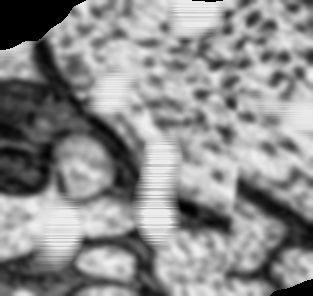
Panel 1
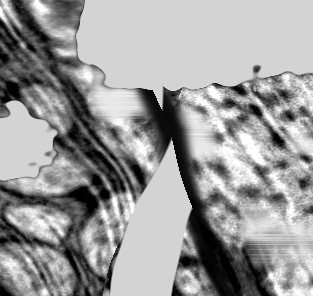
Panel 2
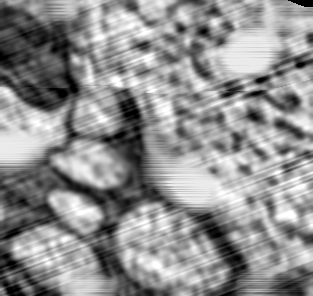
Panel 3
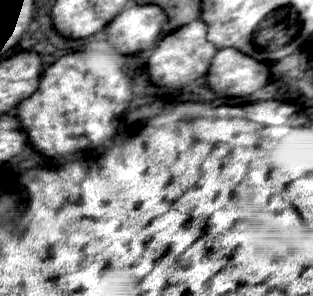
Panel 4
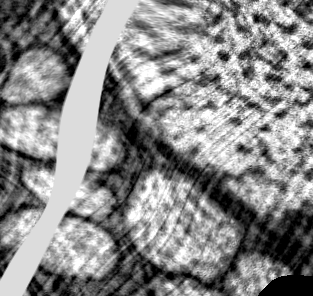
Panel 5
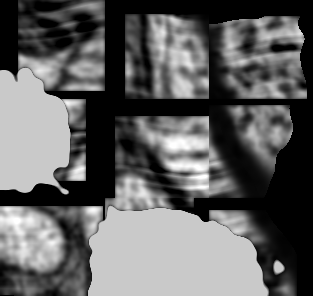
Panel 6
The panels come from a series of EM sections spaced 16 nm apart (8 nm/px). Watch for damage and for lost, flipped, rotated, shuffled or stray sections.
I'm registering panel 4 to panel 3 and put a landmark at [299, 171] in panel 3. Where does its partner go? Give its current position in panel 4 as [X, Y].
[122, 254]

